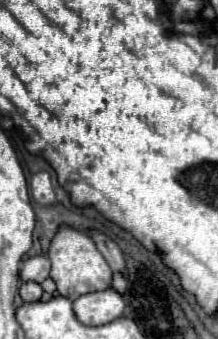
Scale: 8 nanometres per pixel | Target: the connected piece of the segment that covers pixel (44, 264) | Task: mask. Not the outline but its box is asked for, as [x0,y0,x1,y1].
[20,256,50,282]

